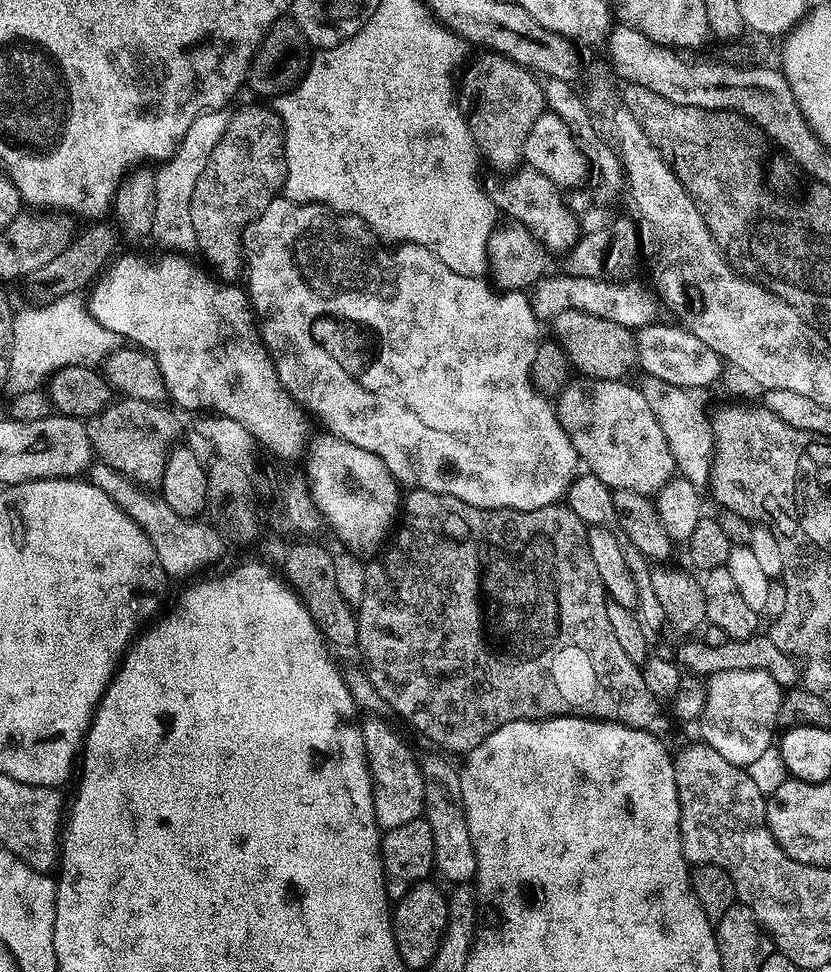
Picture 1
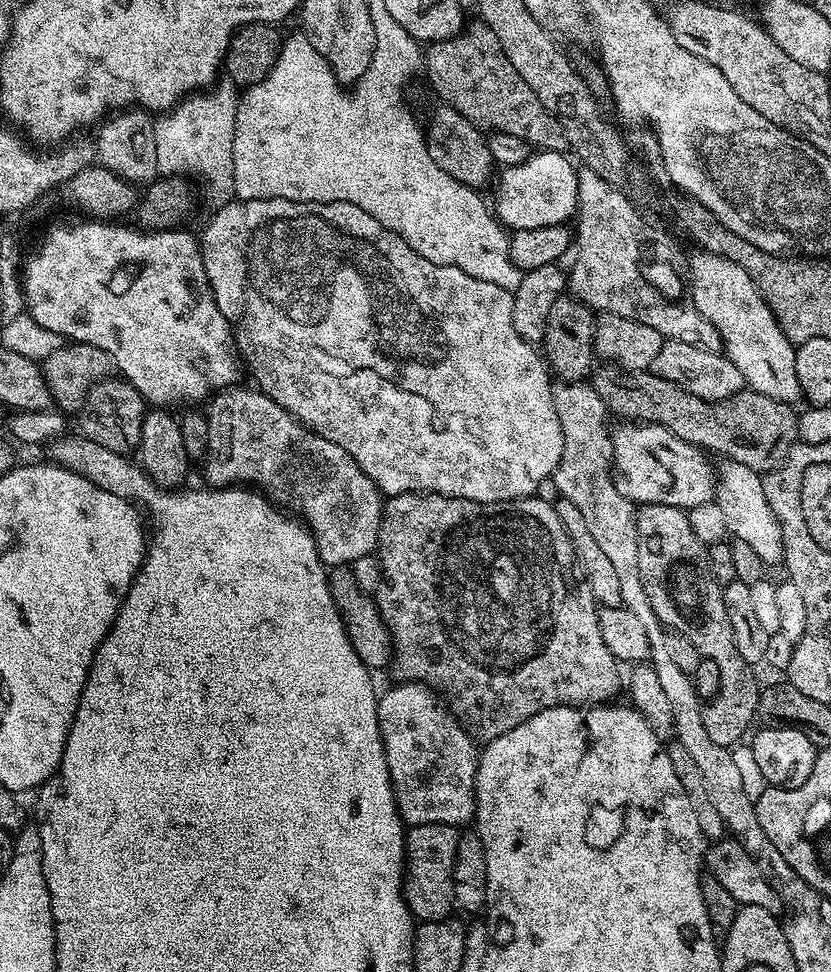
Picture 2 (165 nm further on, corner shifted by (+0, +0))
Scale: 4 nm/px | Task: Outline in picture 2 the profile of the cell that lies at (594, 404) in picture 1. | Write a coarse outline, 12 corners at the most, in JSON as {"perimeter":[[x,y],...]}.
{"perimeter":[[657,424],[611,429],[620,493],[689,510],[713,499],[703,451]]}

